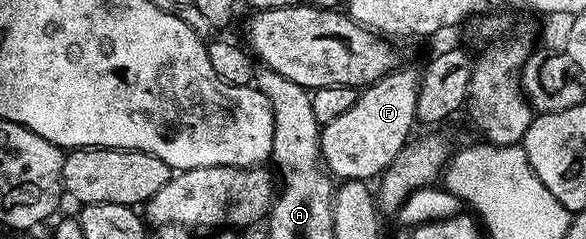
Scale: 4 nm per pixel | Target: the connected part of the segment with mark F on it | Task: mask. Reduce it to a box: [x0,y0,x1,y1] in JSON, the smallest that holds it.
[319,65,421,182]

